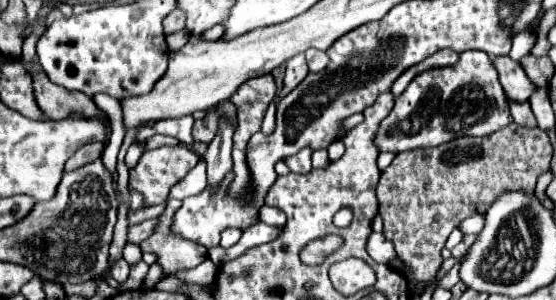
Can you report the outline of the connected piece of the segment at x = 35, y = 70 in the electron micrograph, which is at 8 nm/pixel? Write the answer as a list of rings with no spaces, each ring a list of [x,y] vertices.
[[[37,58],[33,60],[33,64],[25,64],[25,68],[31,72],[33,76],[33,86],[35,86],[35,98],[39,108],[53,120],[63,120],[67,118],[71,112],[81,112],[87,118],[107,118],[105,112],[99,110],[99,106],[95,106],[95,102],[91,98],[87,98],[81,92],[67,92],[61,86],[55,86],[47,74],[43,74]]]

